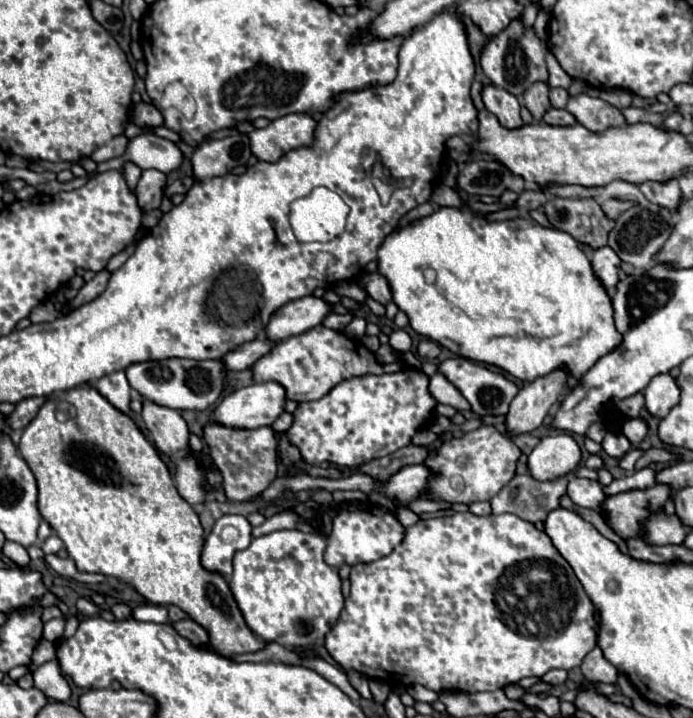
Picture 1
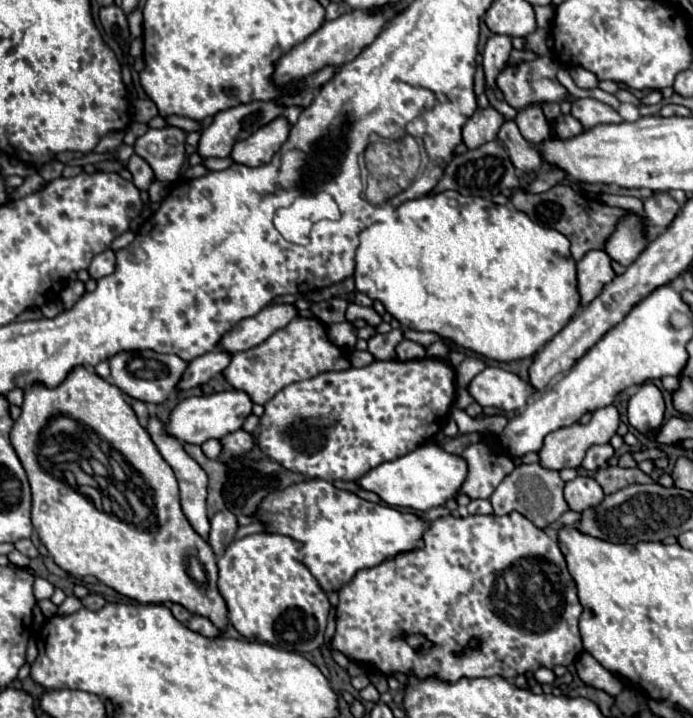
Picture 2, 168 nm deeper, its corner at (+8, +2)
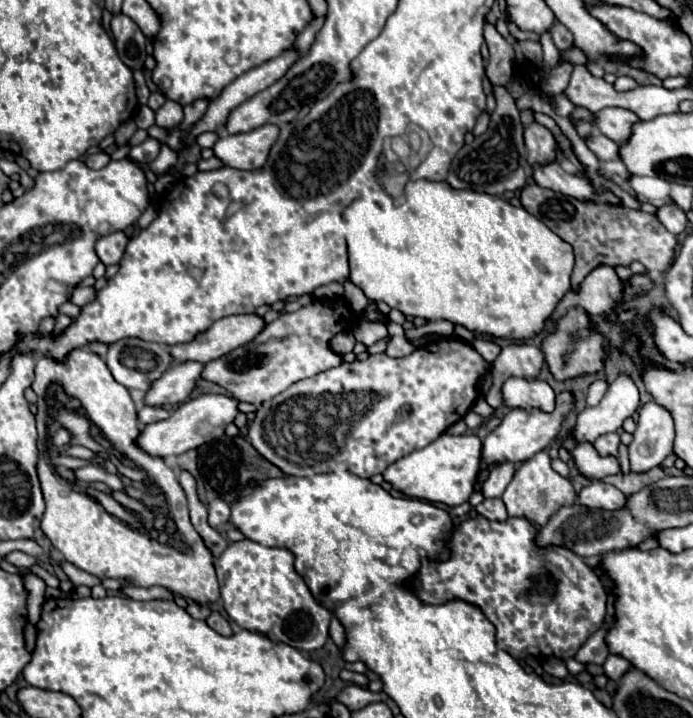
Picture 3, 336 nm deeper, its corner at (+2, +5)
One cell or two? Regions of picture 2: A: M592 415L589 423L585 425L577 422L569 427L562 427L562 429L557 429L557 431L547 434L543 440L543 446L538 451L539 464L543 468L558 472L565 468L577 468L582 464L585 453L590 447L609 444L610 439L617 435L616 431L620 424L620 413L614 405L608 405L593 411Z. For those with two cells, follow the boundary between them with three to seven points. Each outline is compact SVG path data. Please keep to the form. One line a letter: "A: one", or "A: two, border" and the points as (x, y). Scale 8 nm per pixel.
A: one

